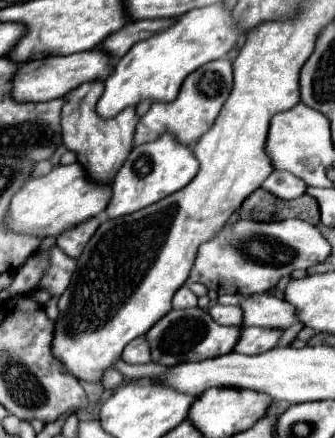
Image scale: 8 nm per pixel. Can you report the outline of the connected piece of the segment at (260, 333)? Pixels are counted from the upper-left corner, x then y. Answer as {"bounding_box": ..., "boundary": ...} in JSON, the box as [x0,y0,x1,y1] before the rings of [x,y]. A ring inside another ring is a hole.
{"bounding_box":[235,328,283,354],"boundary":[[[243,328],[241,340],[235,348],[235,352],[241,354],[261,354],[275,346],[279,346],[283,330],[275,328]]]}

